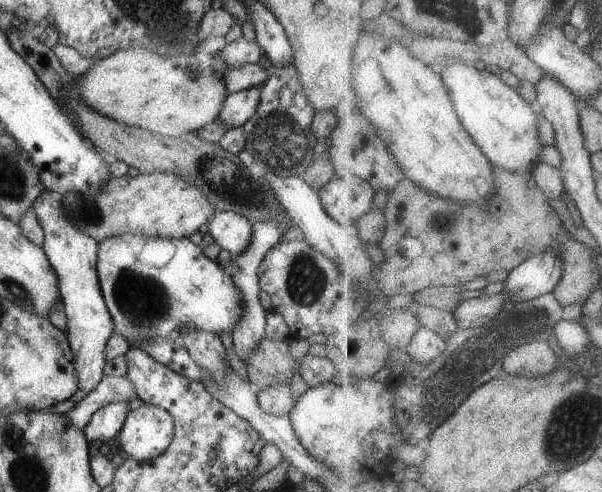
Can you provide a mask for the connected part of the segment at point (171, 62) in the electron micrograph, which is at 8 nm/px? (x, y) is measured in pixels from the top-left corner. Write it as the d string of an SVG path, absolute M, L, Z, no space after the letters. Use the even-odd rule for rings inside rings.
M141 47L119 49L111 56L98 60L78 80L78 96L100 115L164 137L195 133L207 123L217 120L225 100L225 91L223 78L217 78L206 56L193 54L166 57Z

